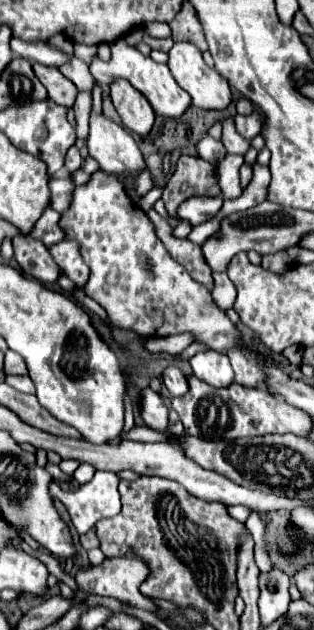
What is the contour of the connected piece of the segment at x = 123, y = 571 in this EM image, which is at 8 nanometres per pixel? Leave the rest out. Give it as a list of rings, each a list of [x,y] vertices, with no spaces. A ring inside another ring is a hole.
[[[128,553],[124,557],[104,559],[98,567],[88,567],[76,575],[80,591],[76,597],[82,601],[82,593],[98,593],[120,599],[126,605],[146,611],[154,609],[154,603],[140,593],[140,583],[148,577],[148,567],[140,557]]]

